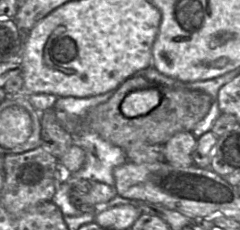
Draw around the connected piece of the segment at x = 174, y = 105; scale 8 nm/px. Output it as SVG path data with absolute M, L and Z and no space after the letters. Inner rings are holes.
M138 76L127 79L114 94L104 103L97 105L79 119L68 116L63 111L55 111L59 124L71 136L82 131L93 131L109 143L127 149L134 143L165 144L179 132L192 132L196 125L204 119L212 105L211 97L201 90L172 89ZM157 88L161 93L161 102L151 112L135 118L125 117L121 112L124 98L131 92L141 89Z

